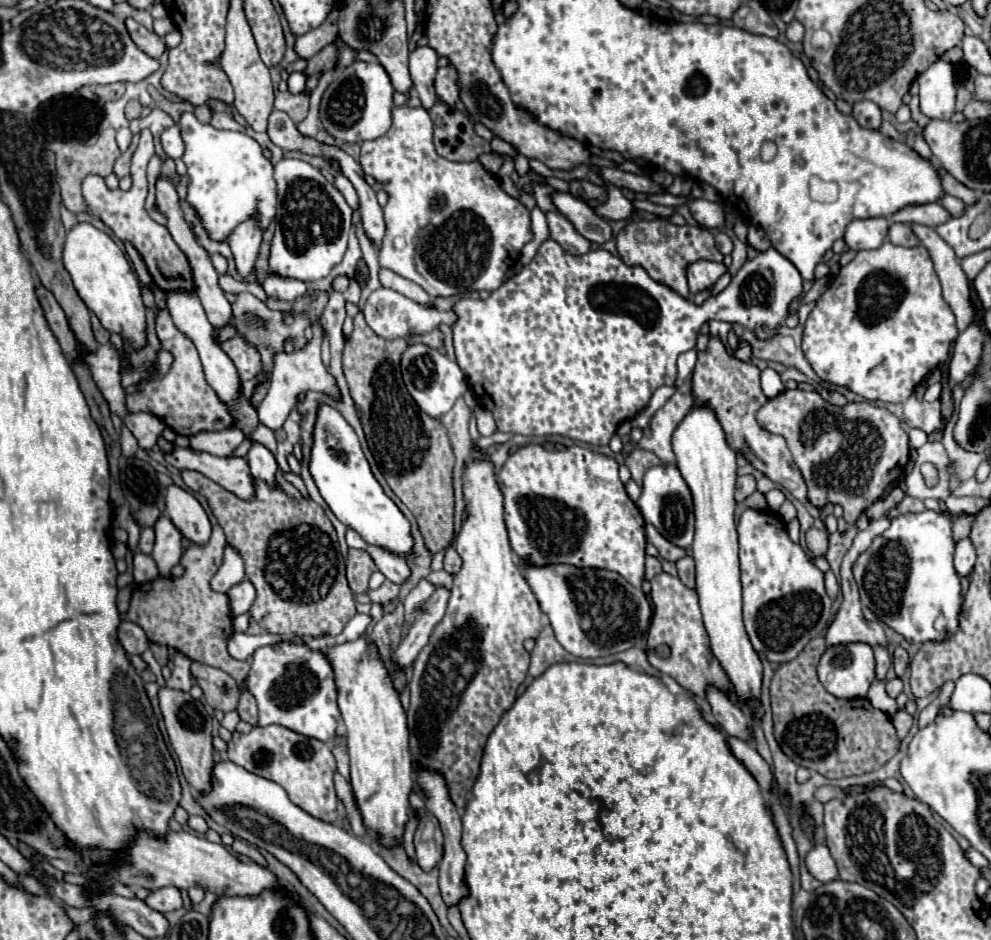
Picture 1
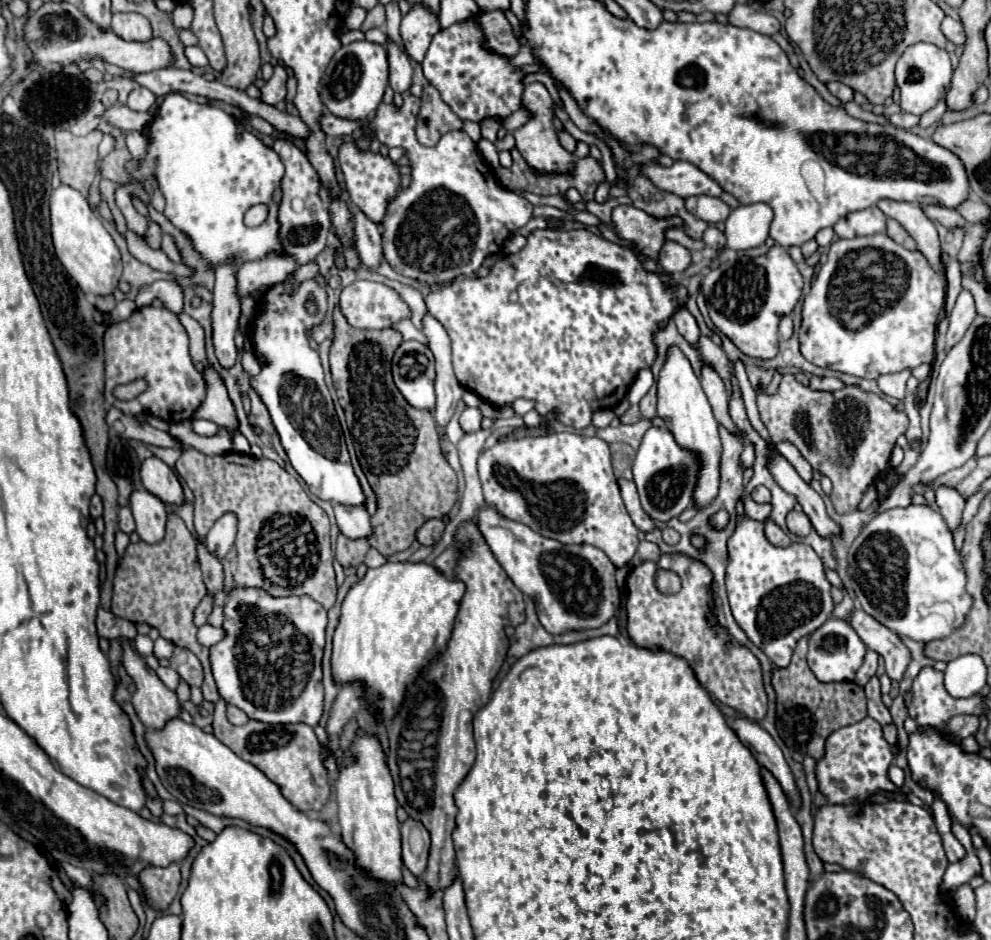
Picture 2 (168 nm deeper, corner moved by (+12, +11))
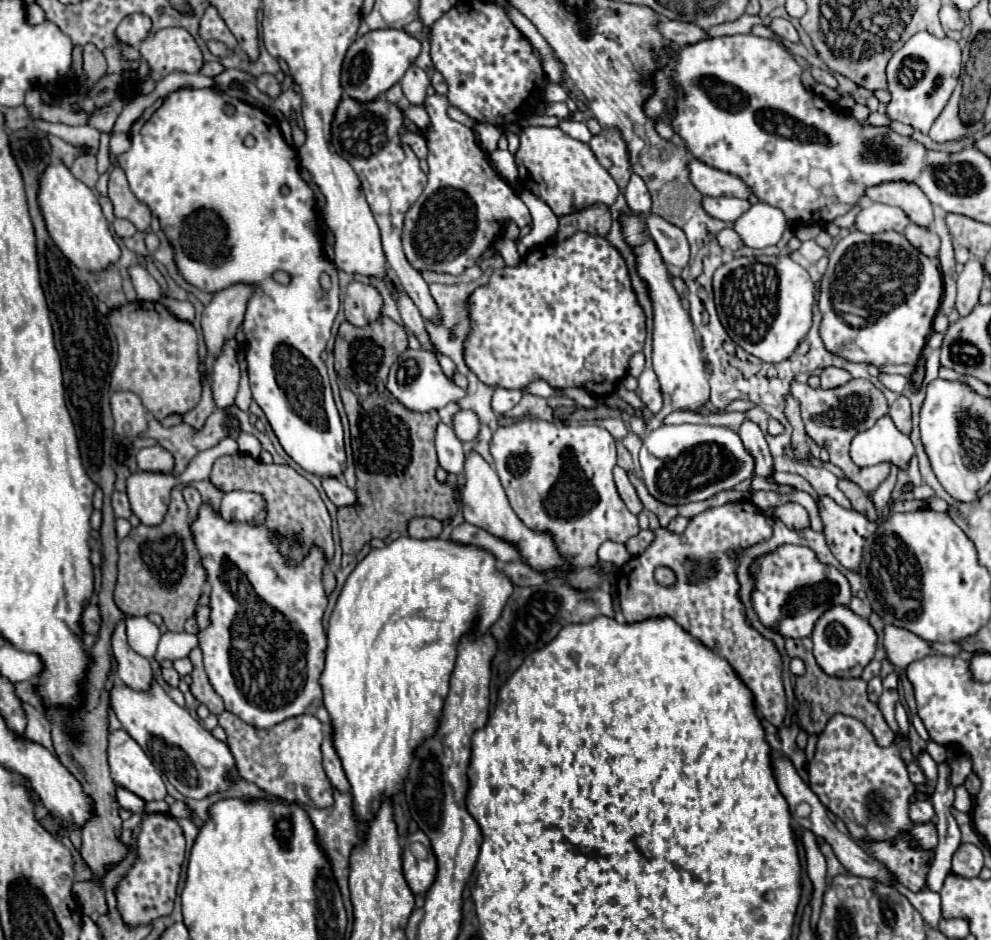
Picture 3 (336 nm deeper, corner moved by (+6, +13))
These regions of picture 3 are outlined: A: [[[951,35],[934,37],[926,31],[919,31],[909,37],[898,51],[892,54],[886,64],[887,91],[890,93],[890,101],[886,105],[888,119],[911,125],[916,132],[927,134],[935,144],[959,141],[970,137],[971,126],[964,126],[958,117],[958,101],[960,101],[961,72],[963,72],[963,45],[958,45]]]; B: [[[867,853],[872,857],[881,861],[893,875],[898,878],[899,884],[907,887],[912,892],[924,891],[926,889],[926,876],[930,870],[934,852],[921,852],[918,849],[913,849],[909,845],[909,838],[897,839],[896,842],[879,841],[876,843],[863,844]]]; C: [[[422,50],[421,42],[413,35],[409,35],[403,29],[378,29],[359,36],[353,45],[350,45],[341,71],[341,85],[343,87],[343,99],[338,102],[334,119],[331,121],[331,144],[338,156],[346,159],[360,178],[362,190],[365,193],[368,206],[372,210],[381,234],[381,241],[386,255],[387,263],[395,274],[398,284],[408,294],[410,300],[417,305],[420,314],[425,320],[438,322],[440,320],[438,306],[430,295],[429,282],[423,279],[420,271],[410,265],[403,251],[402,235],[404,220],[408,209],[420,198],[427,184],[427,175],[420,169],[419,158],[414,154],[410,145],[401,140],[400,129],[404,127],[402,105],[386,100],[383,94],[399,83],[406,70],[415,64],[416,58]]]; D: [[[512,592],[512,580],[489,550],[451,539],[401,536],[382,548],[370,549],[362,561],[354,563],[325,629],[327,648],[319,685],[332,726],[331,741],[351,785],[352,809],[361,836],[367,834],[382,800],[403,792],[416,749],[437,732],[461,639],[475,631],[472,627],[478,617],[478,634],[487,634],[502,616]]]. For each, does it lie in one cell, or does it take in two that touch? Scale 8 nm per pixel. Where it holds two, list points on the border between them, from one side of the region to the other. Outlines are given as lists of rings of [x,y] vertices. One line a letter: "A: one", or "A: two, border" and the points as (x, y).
A: two, border (959, 83), (954, 87), (947, 102), (927, 133)
B: one
C: two, border (343, 96), (355, 97), (363, 101), (370, 100), (375, 96), (382, 96)
D: one

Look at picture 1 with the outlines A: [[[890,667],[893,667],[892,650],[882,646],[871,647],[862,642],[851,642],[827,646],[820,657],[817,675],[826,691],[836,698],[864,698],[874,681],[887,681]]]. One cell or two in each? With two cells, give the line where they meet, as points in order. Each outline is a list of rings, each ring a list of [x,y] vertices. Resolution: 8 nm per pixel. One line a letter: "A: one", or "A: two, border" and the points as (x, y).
A: two, border (873, 647), (874, 671), (877, 680)

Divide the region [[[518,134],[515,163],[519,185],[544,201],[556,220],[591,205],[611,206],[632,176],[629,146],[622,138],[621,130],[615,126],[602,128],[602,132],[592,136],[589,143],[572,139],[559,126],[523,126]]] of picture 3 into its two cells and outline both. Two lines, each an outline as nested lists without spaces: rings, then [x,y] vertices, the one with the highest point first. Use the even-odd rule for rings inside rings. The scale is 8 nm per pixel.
[[[523,126],[519,134],[519,146],[515,163],[520,187],[532,191],[538,200],[544,201],[558,220],[565,215],[590,208],[591,205],[611,206],[621,193],[605,166],[598,162],[589,143],[572,139],[559,126]]]
[[[615,126],[602,128],[602,132],[590,138],[590,148],[596,154],[598,162],[605,166],[620,192],[625,190],[632,176],[632,165],[630,163],[629,146],[622,138],[621,130]]]

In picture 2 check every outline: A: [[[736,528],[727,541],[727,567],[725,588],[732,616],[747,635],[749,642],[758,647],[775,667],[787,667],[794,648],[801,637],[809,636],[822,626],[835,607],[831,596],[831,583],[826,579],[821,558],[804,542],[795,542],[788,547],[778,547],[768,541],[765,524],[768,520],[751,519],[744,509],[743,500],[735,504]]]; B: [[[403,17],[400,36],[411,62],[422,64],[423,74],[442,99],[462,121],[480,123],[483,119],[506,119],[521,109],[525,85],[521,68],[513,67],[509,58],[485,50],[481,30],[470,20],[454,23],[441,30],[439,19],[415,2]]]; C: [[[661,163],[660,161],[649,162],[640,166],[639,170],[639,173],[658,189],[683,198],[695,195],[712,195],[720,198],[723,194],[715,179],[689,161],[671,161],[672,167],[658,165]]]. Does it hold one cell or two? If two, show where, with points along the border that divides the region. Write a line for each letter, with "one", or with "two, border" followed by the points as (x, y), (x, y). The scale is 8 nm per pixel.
A: one
B: two, border (440, 29), (433, 36), (425, 50), (422, 63)
C: one

